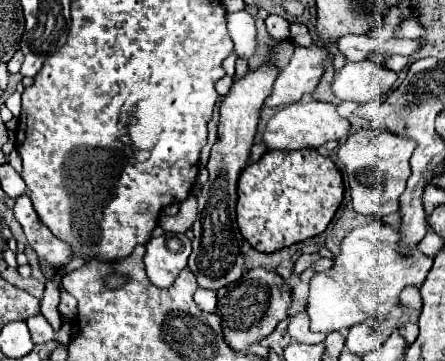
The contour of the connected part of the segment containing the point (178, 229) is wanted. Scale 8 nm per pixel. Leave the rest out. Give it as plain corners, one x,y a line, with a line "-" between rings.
186,198
180,204
180,210
176,216
160,216
158,226
162,226
166,232
174,232
174,234
184,234
192,222
196,220
196,198

